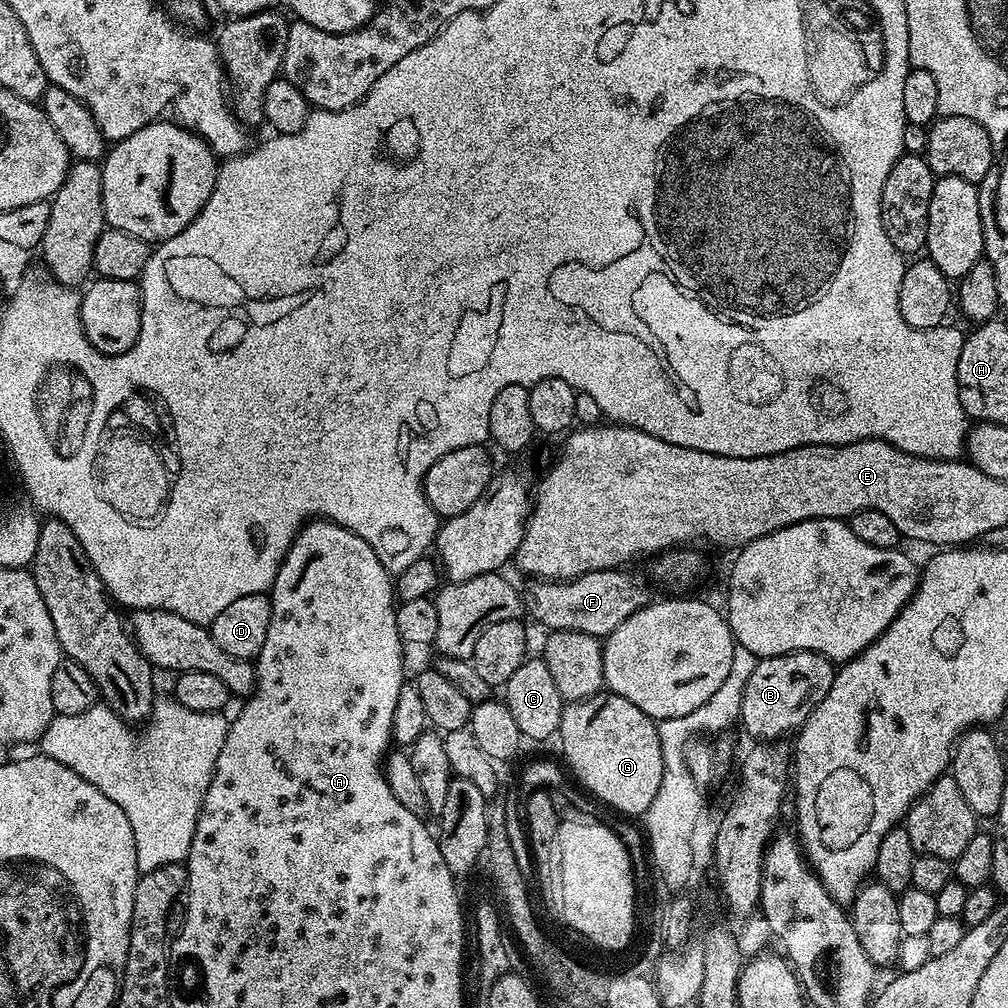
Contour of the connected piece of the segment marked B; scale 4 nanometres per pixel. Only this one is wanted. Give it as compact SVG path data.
M791 652L757 659L754 674L750 674L750 682L746 682L746 690L742 694L739 723L744 724L756 742L791 737L799 732L806 718L810 718L814 706L826 698L833 675L833 661L817 652Z

